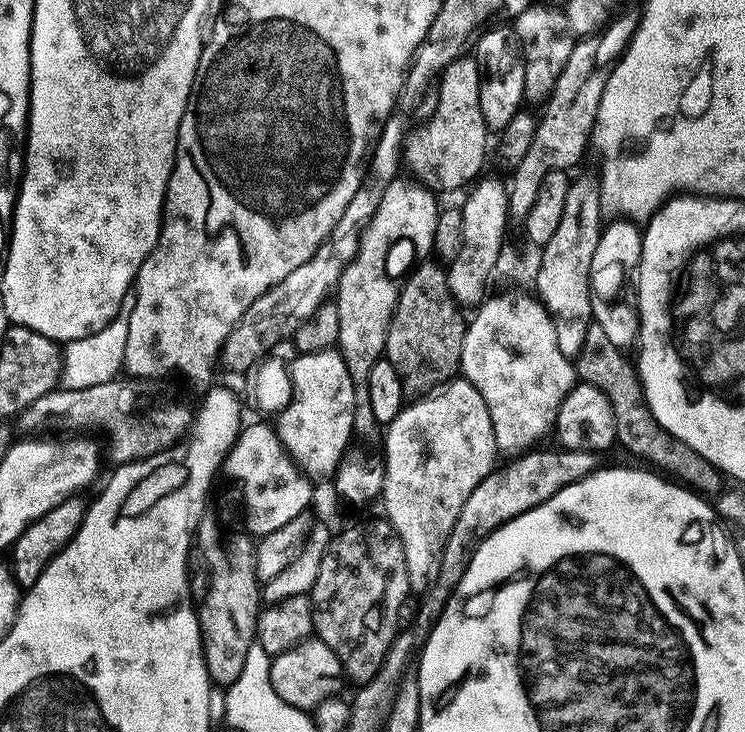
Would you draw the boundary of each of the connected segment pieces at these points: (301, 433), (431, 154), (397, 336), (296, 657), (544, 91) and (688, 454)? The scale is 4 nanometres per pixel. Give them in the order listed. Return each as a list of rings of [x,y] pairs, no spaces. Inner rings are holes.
[[[334,348],[300,354],[291,361],[292,374],[292,401],[287,408],[279,413],[274,427],[280,435],[280,441],[284,444],[292,459],[300,465],[301,469],[312,478],[316,476],[331,477],[340,467],[341,461],[347,455],[347,446],[354,438],[353,418],[356,405],[356,387],[350,378],[349,367],[341,353]]]
[[[465,54],[450,62],[438,77],[438,106],[431,117],[420,124],[421,128],[413,127],[404,138],[402,164],[408,168],[413,177],[421,184],[433,190],[440,188],[460,188],[471,185],[485,171],[484,159],[488,156],[488,139],[490,133],[482,118],[482,110],[478,106],[478,90],[480,89],[480,68],[471,55]]]
[[[431,260],[417,263],[405,277],[400,288],[399,298],[396,299],[395,312],[387,330],[384,358],[396,369],[402,382],[404,395],[413,400],[424,396],[431,389],[445,381],[453,379],[460,369],[462,341],[465,337],[467,319],[463,317],[460,305],[449,290],[447,271]]]
[[[315,638],[306,639],[273,657],[270,680],[270,690],[273,690],[277,699],[305,712],[316,709],[322,702],[339,697],[346,685],[344,667],[342,662],[338,662],[338,654],[334,654],[326,642]]]
[[[533,2],[526,10],[522,10],[522,14],[514,18],[514,36],[518,41],[520,55],[524,57],[525,101],[529,105],[543,105],[550,98],[554,82],[558,82],[558,74],[562,74],[562,66],[566,66],[566,58],[570,58],[570,50],[574,43],[563,7],[551,8],[548,4]]]
[[[593,322],[588,325],[586,342],[582,342],[582,350],[574,358],[577,377],[590,386],[598,386],[598,390],[602,390],[606,398],[610,398],[610,410],[614,410],[616,444],[624,447],[632,455],[644,458],[647,465],[677,478],[697,493],[708,498],[719,496],[726,488],[725,477],[710,462],[706,462],[706,458],[702,458],[698,450],[690,450],[686,442],[678,442],[674,434],[658,426],[644,397],[640,373],[636,371],[635,363],[624,356],[627,355],[621,348],[614,346],[614,342],[610,342],[610,337],[602,330],[602,326]]]

